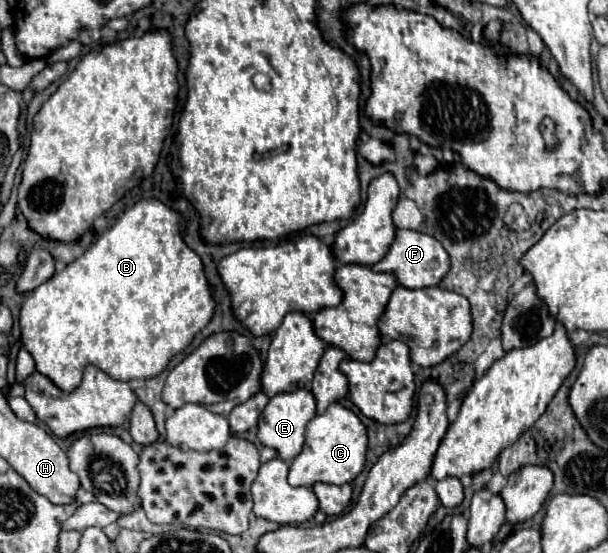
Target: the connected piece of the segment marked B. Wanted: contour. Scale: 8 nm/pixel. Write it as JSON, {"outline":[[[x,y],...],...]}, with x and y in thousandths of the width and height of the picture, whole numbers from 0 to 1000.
{"outline":[[[248,356],[248,360],[232,360],[229,367],[222,367],[215,378],[209,378],[196,396],[192,403],[173,418],[130,468],[123,468],[120,476],[107,479],[104,490],[94,490],[81,508],[74,508],[71,515],[64,515],[61,523],[54,523],[48,530],[48,537],[41,541],[38,555],[35,555],[35,573],[31,573],[31,584],[35,584],[35,613],[38,613],[38,627],[51,638],[51,646],[58,649],[58,664],[64,675],[71,675],[74,682],[81,682],[97,703],[104,707],[117,707],[123,703],[130,693],[133,693],[133,678],[137,678],[137,667],[140,660],[153,656],[156,664],[163,664],[169,675],[176,675],[179,682],[186,685],[196,685],[196,689],[215,689],[215,685],[242,685],[242,682],[255,682],[262,678],[278,649],[285,642],[291,642],[294,635],[301,635],[314,613],[321,609],[324,599],[331,599],[350,573],[354,566],[354,541],[347,533],[347,515],[340,508],[340,497],[337,497],[337,486],[334,486],[334,472],[331,465],[301,436],[298,429],[298,403],[301,403],[301,389],[281,374],[275,374],[271,367],[265,367],[262,360]]]}

